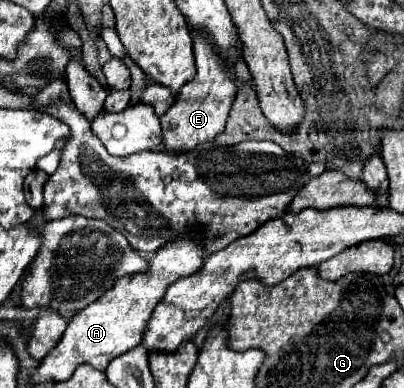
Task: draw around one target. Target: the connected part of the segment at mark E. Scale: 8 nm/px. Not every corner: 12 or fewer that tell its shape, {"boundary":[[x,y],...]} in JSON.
{"boundary":[[194,39],[196,77],[160,117],[164,147],[194,151],[226,127],[238,91]]}

